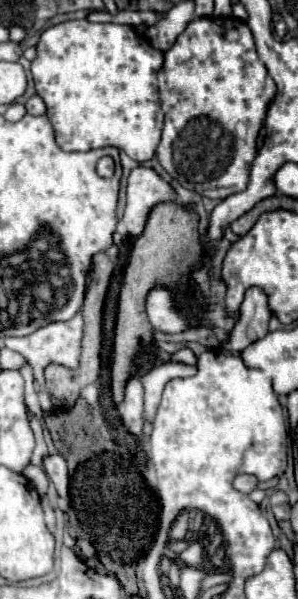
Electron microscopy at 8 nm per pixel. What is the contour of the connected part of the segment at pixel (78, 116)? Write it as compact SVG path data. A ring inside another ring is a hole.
M70 20L46 28L38 42L38 54L32 60L32 78L36 84L36 94L46 102L46 116L54 126L56 144L66 152L86 152L114 146L140 164L150 160L156 154L162 134L162 108L156 80L162 58L164 54L152 48L148 40L132 26Z

